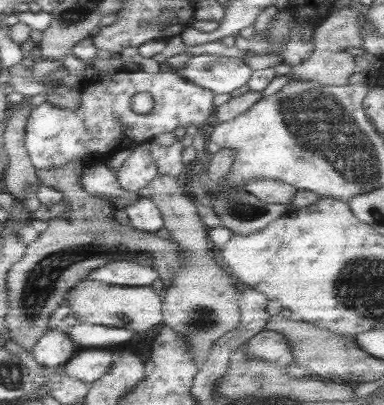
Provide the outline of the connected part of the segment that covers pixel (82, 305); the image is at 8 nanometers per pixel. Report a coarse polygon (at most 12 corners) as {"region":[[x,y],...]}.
{"region":[[83,279],[81,321],[143,334],[164,325],[164,292]]}

